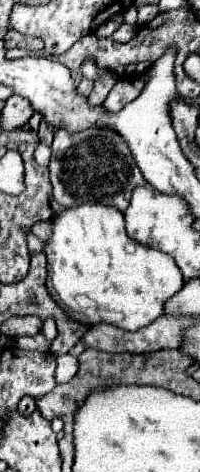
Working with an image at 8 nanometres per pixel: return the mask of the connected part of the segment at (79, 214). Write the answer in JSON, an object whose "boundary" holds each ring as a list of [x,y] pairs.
{"boundary":[[[100,203],[70,207],[56,215],[44,253],[48,257],[46,287],[50,295],[68,317],[84,325],[102,321],[126,331],[138,331],[148,327],[152,319],[162,317],[166,301],[184,285],[184,277],[170,255],[130,241],[122,211]]]}

